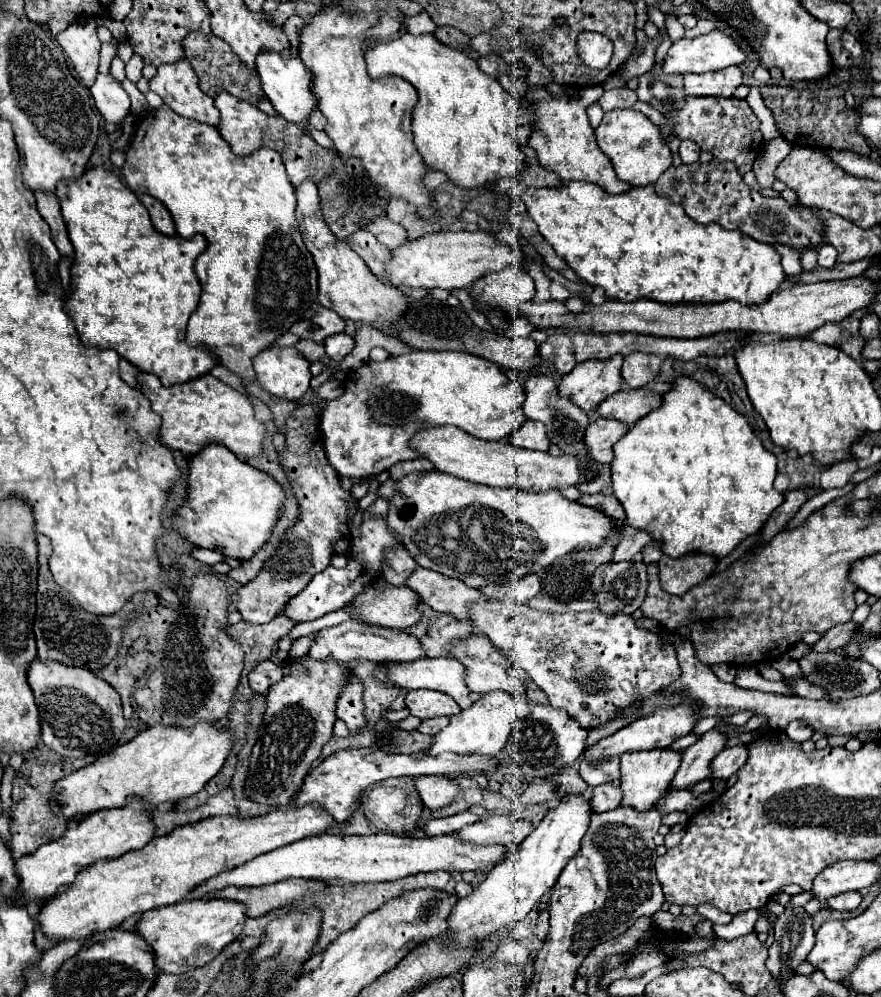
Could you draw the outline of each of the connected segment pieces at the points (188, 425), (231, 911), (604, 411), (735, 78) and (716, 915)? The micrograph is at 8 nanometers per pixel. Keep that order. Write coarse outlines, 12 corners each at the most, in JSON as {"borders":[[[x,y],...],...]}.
{"borders":[[[142,373],[160,439],[196,455],[218,443],[260,457],[250,397],[212,375],[164,387]],[[228,899],[150,909],[136,931],[158,969],[186,973],[242,935]],[[618,391],[596,415],[632,427],[660,405],[660,393]],[[740,67],[684,75],[686,95],[732,97]],[[698,905],[698,913],[712,923],[730,923],[732,915],[712,905]]]}

